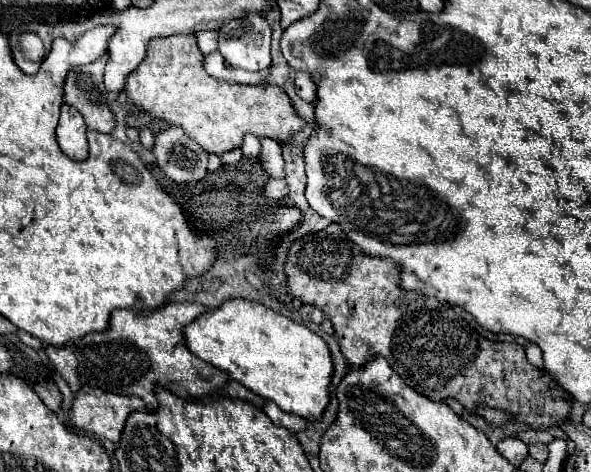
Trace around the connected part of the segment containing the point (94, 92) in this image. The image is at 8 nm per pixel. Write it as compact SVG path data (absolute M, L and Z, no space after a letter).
M105 53L97 61L71 71L65 91L65 103L75 107L83 115L87 127L99 133L111 133L117 123L115 113L107 109L107 89L103 83L108 57Z

